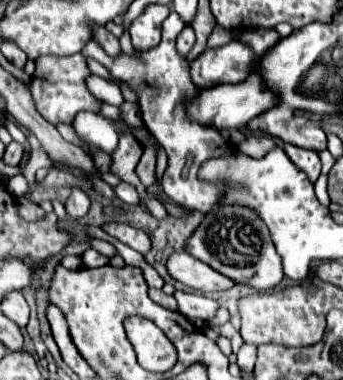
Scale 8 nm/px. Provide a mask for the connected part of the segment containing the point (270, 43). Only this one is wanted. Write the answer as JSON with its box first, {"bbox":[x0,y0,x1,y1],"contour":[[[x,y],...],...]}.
{"bbox":[239,29,281,57],"contour":[[[247,29],[239,37],[243,43],[247,43],[259,57],[263,57],[269,49],[273,49],[281,35],[275,29]]]}

